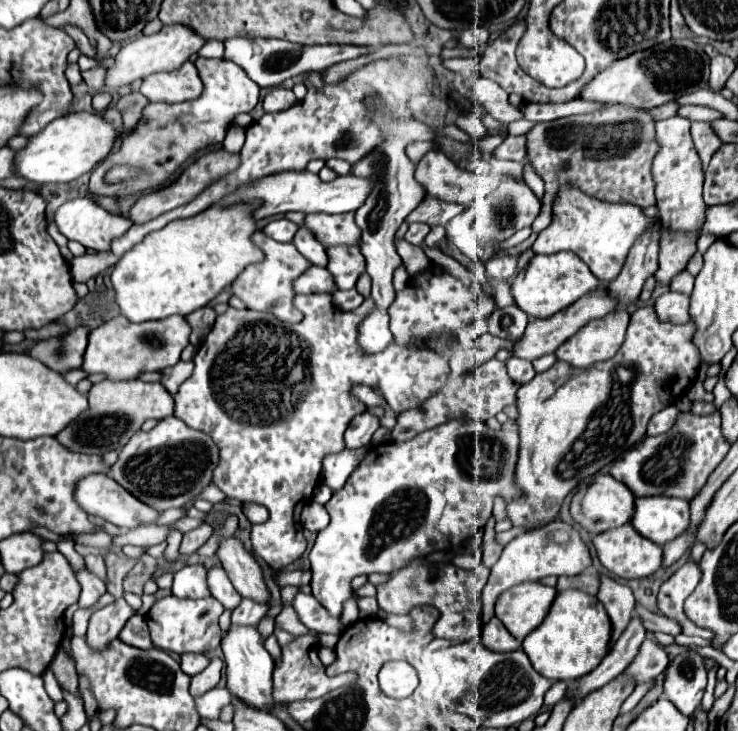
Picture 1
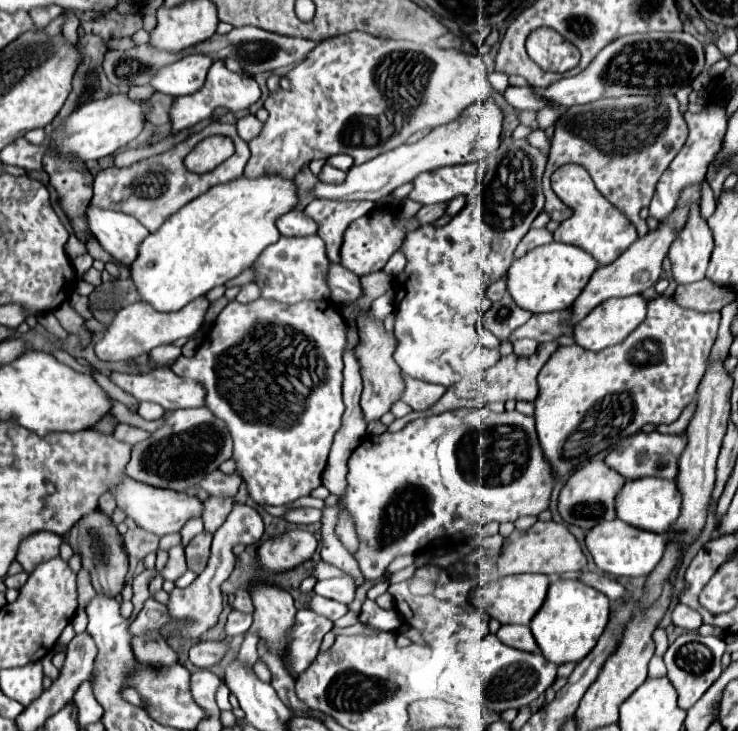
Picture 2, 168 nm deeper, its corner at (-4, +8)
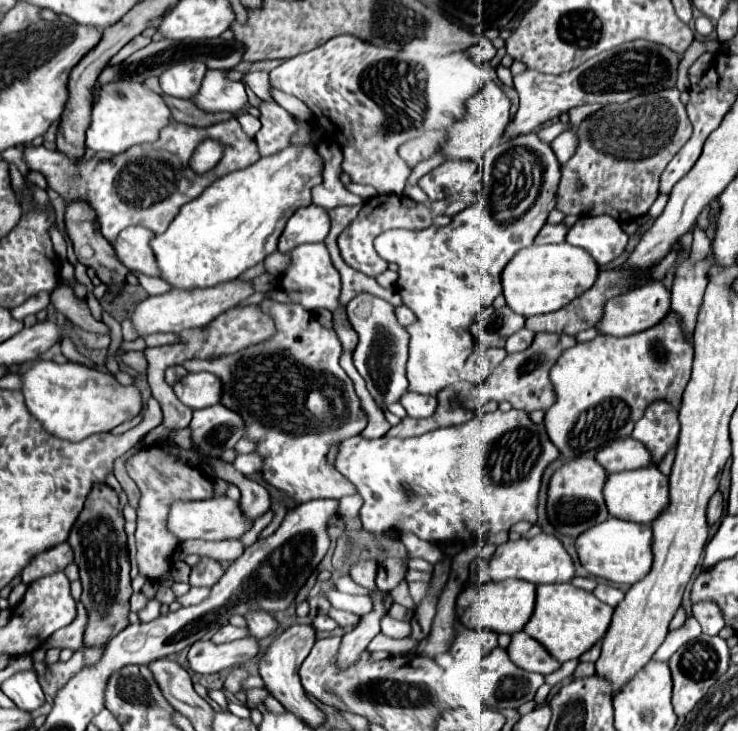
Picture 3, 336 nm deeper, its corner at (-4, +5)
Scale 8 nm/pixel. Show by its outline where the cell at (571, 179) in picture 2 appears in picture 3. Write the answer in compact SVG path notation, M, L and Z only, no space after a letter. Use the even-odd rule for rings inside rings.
M610 215L580 217L568 231L566 241L570 245L586 249L594 261L604 267L620 257L626 249L628 235Z

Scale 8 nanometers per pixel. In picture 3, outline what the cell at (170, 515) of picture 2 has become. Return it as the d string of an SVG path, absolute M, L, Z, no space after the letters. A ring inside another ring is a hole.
M212 497L206 501L174 501L168 511L168 531L178 537L178 541L186 539L230 539L242 537L252 525L240 515L238 503L228 497Z

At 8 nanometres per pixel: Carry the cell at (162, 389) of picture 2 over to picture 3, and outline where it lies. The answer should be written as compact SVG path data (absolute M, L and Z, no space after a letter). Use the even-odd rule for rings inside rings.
M188 373L174 383L176 397L190 409L204 409L216 405L222 395L222 385L216 375L208 373Z

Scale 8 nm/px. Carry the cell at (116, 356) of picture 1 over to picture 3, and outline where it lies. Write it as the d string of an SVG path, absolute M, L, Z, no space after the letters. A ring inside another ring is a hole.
M234 279L234 283L220 283L218 287L210 287L210 291L168 291L162 295L154 295L136 305L130 321L138 333L138 337L146 339L152 333L182 333L194 327L206 327L220 313L232 309L242 299L252 295L250 283Z

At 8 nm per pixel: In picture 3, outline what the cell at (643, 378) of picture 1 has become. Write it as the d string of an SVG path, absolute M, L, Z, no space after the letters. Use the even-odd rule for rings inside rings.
M674 311L638 335L622 339L598 335L592 341L576 343L558 357L550 371L556 393L556 403L546 409L544 417L550 441L570 461L614 439L628 437L654 401L666 401L678 409L686 383L690 381L692 357L692 339L686 337L682 319Z

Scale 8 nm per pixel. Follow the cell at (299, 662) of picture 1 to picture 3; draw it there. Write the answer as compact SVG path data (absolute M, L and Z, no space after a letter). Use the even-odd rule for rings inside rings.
M316 615L316 617L312 619L312 627L314 627L316 631L332 631L332 629L338 627L338 623L334 623L334 619L330 619L328 615Z

